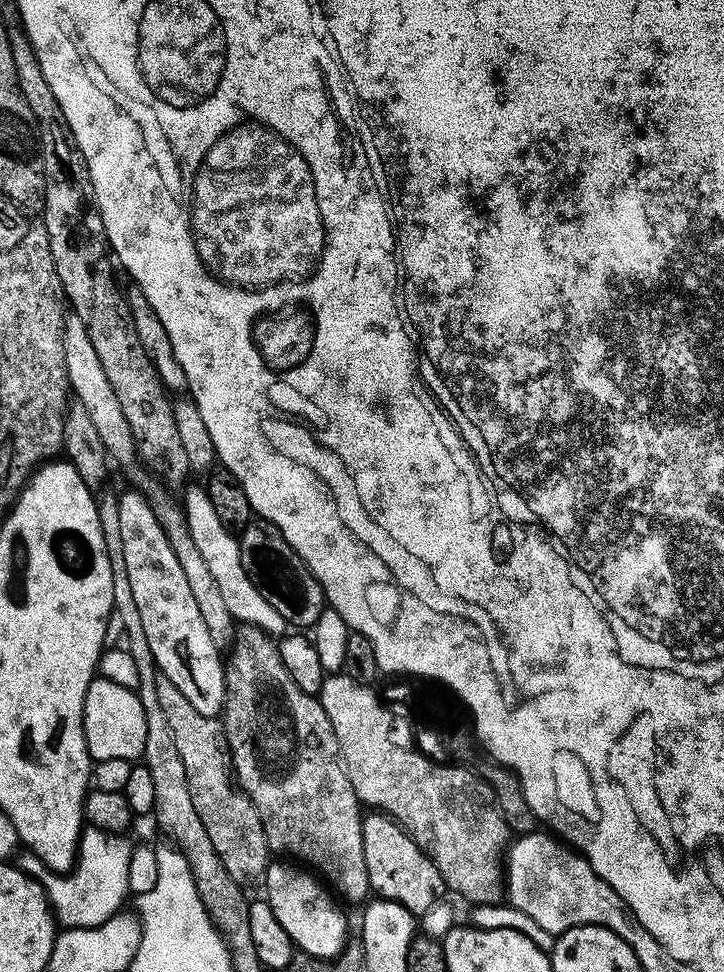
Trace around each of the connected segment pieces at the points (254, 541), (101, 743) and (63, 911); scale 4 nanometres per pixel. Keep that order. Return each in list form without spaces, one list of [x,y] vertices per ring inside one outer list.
[[[256,518],[239,533],[238,539],[242,567],[246,569],[250,582],[254,582],[258,594],[262,594],[262,598],[266,598],[266,602],[270,602],[270,606],[274,606],[274,610],[278,610],[293,629],[311,629],[326,607],[324,591],[304,559],[293,550],[290,542],[286,542],[282,530],[268,520]]]
[[[97,675],[90,682],[84,699],[84,737],[86,750],[93,761],[106,758],[126,758],[133,762],[139,761],[144,755],[146,746],[146,710],[142,710],[139,691],[108,681],[106,677]]]
[[[85,827],[80,838],[80,851],[71,872],[61,874],[41,867],[38,872],[44,895],[52,905],[59,923],[67,928],[92,928],[106,922],[115,915],[124,895],[129,895],[127,870],[134,849],[133,842],[124,834],[109,834],[97,828]]]

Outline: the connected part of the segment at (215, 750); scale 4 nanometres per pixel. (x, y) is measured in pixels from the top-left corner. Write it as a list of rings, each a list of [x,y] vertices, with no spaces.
[[[193,711],[187,715],[189,724],[175,725],[174,742],[186,766],[190,802],[194,802],[198,818],[202,818],[202,826],[206,826],[206,834],[210,834],[210,842],[214,842],[222,866],[226,866],[226,874],[230,874],[236,884],[248,886],[251,880],[259,881],[263,877],[270,863],[270,849],[260,815],[234,779],[223,723],[215,716],[199,716]]]

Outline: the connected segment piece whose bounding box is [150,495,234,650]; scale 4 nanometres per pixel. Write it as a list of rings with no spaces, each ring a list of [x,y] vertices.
[[[153,495],[150,501],[154,514],[170,542],[170,550],[174,550],[174,558],[178,558],[178,566],[182,566],[182,574],[186,574],[186,582],[194,594],[194,603],[197,604],[198,610],[202,614],[202,622],[206,622],[206,630],[210,630],[210,638],[214,638],[214,646],[221,650],[227,649],[234,640],[234,632],[232,636],[234,621],[230,609],[222,599],[218,585],[214,582],[214,577],[210,575],[206,561],[203,560],[201,552],[198,551],[198,546],[194,546],[194,538],[190,538],[190,530],[183,509],[177,503],[174,505],[164,496],[155,497]]]

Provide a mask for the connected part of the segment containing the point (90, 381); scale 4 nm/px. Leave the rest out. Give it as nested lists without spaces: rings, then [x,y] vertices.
[[[65,315],[62,346],[66,354],[68,386],[71,395],[80,400],[90,413],[90,419],[94,422],[98,435],[102,437],[102,446],[106,446],[109,457],[115,463],[116,460],[120,464],[135,461],[137,454],[134,434],[130,434],[130,425],[126,422],[126,414],[122,414],[122,405],[119,404],[118,397],[114,395],[114,390],[110,390],[110,381],[106,378],[106,373],[102,371],[102,362],[98,362],[98,353],[94,351],[94,346],[90,343],[86,326],[82,326],[82,321],[77,316]]]

